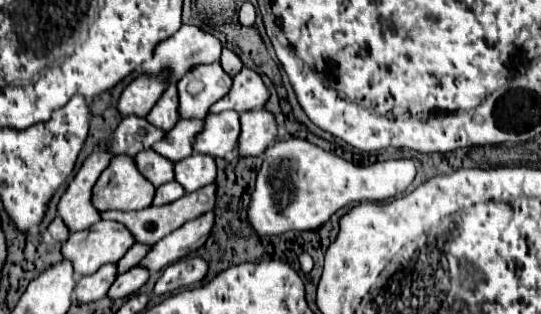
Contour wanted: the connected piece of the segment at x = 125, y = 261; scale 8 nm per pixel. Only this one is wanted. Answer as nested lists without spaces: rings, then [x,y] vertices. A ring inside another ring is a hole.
[[[133,245],[125,255],[123,255],[123,259],[119,259],[119,273],[125,273],[127,269],[131,269],[131,267],[135,267],[135,265],[139,265],[141,263],[141,259],[147,255],[147,251],[151,251],[151,245]]]

